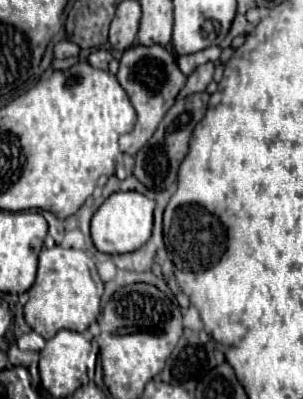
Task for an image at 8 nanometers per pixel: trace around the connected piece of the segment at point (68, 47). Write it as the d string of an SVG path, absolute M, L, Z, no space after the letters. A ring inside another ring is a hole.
M61 40L55 44L55 58L69 58L69 56L79 56L79 46L69 42L69 40Z

